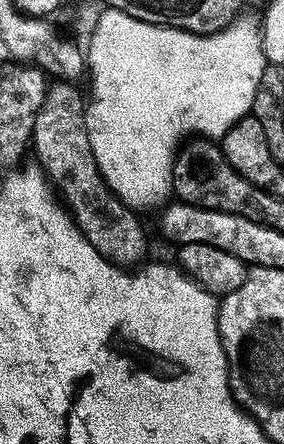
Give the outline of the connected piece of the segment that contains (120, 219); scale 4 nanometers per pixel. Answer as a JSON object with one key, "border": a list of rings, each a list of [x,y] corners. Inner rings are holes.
{"border":[[[53,83],[46,87],[43,106],[35,118],[32,151],[37,151],[36,159],[55,181],[64,203],[71,209],[74,220],[81,228],[81,233],[87,238],[87,242],[91,242],[91,246],[95,246],[95,250],[99,250],[104,260],[110,260],[118,266],[140,265],[146,259],[145,232],[137,217],[140,215],[110,192],[101,177],[101,171],[97,169],[85,121],[86,97],[81,97],[76,83]]]}

